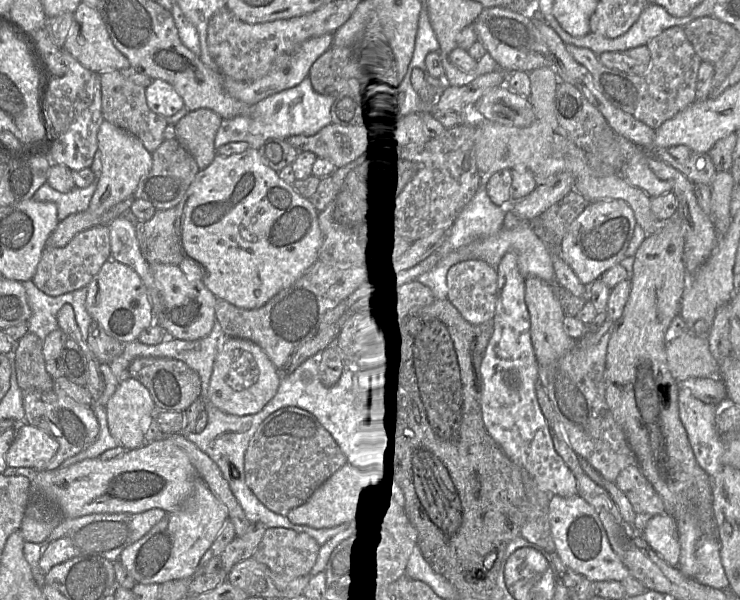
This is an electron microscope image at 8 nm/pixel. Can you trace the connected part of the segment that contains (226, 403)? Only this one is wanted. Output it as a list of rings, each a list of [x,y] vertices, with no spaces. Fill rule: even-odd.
[[[228,336],[214,362],[208,400],[227,414],[256,414],[275,396],[280,381],[280,370],[259,345],[247,339]]]

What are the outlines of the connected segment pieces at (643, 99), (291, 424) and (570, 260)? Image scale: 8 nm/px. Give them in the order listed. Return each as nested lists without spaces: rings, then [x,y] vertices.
[[[672,26],[664,30],[648,41],[647,46],[651,53],[651,67],[646,74],[635,75],[605,66],[600,61],[599,55],[595,54],[589,48],[566,44],[568,52],[592,74],[595,87],[612,105],[631,114],[637,120],[644,122],[646,125],[656,130],[665,121],[671,119],[685,107],[697,100],[697,77],[702,60],[695,52],[682,26]]]
[[[289,406],[275,411],[264,419],[250,439],[244,457],[245,481],[264,506],[276,514],[288,516],[292,509],[304,504],[346,463],[346,456],[317,418],[304,409]]]
[[[622,200],[591,202],[568,228],[559,245],[559,254],[581,283],[590,286],[625,258],[636,224],[632,208]]]

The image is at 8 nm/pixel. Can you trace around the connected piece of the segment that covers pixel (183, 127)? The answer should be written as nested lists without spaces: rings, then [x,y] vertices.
[[[200,108],[189,111],[175,124],[175,139],[194,157],[200,170],[216,155],[214,140],[221,122],[217,113]]]

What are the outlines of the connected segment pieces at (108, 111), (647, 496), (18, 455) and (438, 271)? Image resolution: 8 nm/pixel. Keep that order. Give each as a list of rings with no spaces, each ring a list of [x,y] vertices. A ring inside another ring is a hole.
[[[119,70],[100,72],[101,111],[104,120],[137,136],[144,147],[153,153],[164,141],[166,117],[153,112],[146,101],[145,88],[126,79]]]
[[[638,465],[622,469],[616,478],[617,485],[627,495],[637,513],[657,515],[665,513],[664,503]]]
[[[22,422],[6,454],[8,467],[39,469],[56,455],[59,443],[41,429]]]
[[[523,222],[521,226],[515,229],[501,229],[489,237],[478,239],[448,252],[432,270],[420,276],[417,282],[428,287],[436,300],[447,300],[447,273],[451,267],[468,260],[481,260],[496,269],[508,251],[516,253],[518,268],[524,279],[537,277],[545,282],[555,282],[552,251],[535,235],[529,222]]]

